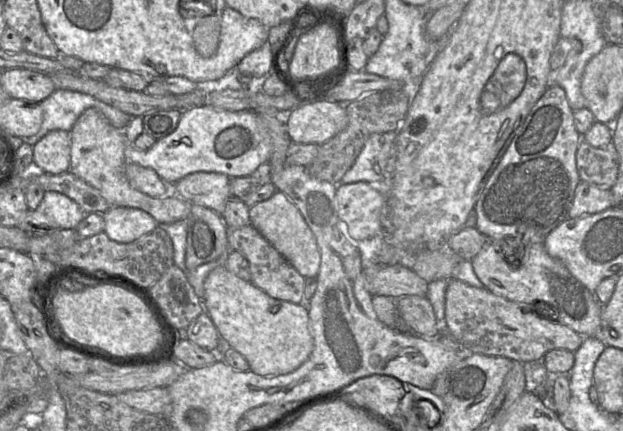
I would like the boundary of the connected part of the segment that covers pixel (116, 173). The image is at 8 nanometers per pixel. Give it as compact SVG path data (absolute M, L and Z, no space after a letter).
M96 108L86 109L70 131L70 172L96 188L111 206L141 209L150 214L158 224L185 220L190 213L191 202L179 196L153 198L133 188L125 175L125 149L127 138L124 129L117 129Z

